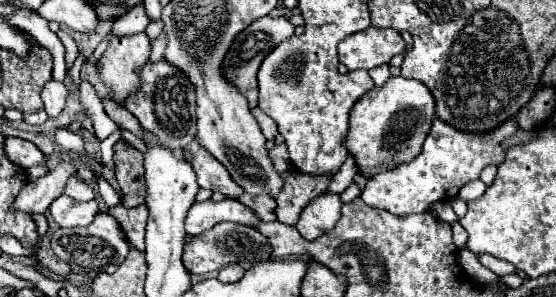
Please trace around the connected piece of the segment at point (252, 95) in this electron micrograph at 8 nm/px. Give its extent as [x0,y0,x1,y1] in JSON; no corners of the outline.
[222,17,294,109]

